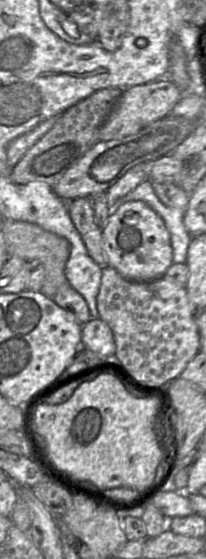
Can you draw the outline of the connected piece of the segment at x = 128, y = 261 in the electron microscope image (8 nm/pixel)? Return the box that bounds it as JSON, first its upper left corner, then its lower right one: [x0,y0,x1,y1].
[102,201,173,281]

